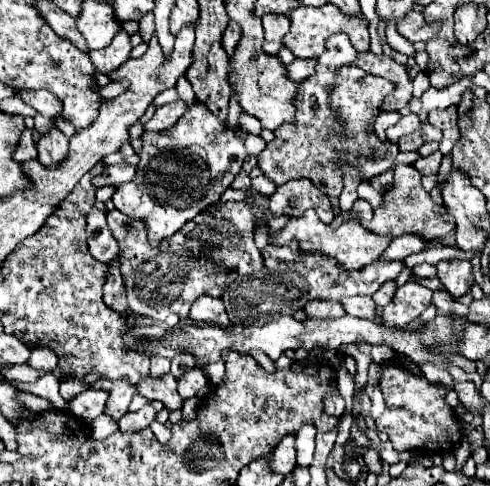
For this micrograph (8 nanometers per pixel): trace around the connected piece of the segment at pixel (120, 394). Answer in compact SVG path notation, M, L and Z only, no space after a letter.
M121 378L117 382L109 380L97 381L93 385L102 385L102 388L109 393L109 402L107 402L105 412L113 420L119 420L123 414L127 414L129 404L131 404L133 394L135 394L135 386L131 386L127 378Z

